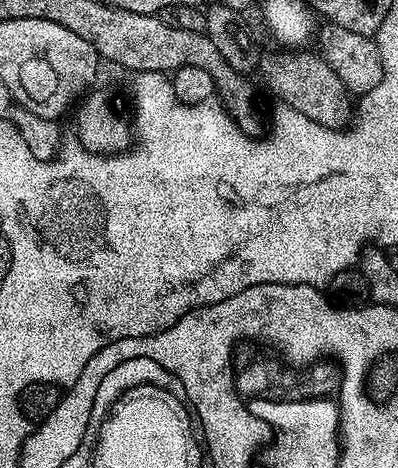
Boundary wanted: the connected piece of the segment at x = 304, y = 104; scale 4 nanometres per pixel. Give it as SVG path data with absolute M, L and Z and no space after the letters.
M277 51L281 52L274 56L266 55L259 65L260 75L265 75L270 90L278 96L276 99L299 110L299 114L311 118L311 122L319 122L319 126L344 129L354 119L355 100L349 88L343 86L339 74L335 74L335 70L331 70L331 66L316 51Z

